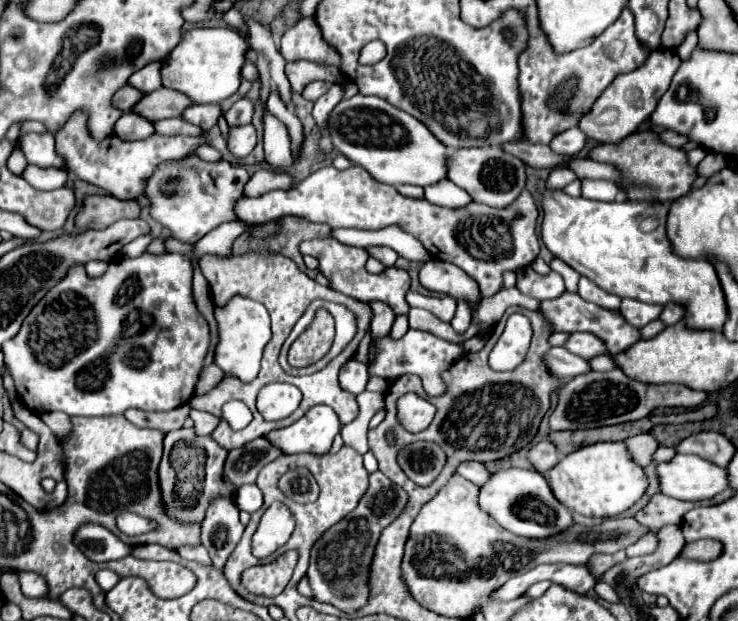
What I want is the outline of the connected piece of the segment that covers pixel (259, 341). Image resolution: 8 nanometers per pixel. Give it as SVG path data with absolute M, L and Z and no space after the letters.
M233 296L225 306L215 304L215 320L217 320L217 328L219 328L219 344L215 348L215 364L223 372L233 374L241 380L253 380L259 372L261 352L271 338L267 310L263 308L263 304L259 304L255 300Z

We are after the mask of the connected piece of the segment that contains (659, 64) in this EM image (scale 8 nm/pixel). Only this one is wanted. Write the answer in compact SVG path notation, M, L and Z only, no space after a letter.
M665 48L651 52L641 68L615 78L615 82L595 100L591 110L579 118L579 128L585 132L587 138L593 138L597 142L619 142L621 138L633 134L637 126L651 116L657 106L657 98L667 92L679 64L681 60L677 52L671 54L671 50Z

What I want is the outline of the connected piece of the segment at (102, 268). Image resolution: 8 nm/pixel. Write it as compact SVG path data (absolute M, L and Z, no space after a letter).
M91 260L91 262L85 264L85 268L87 268L89 276L101 276L101 274L107 272L109 262L105 262L105 260Z

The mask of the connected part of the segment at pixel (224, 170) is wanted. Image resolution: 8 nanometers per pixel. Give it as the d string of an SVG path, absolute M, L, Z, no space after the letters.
M187 156L155 168L153 176L147 178L143 194L149 200L151 218L169 228L173 238L193 244L219 224L237 220L233 216L233 202L241 198L247 180L249 174L243 164L233 166L225 160L205 162L197 156Z

